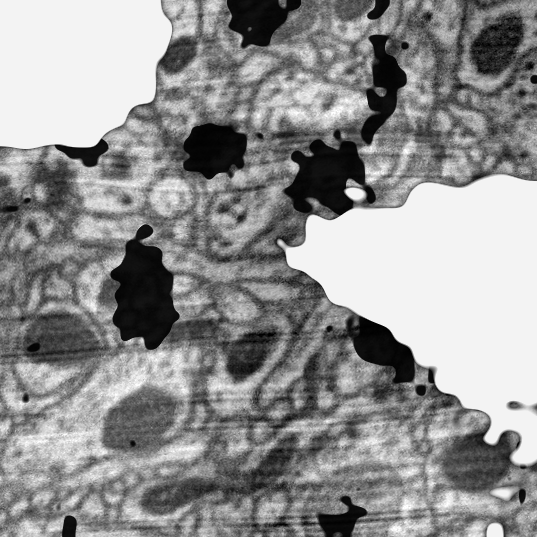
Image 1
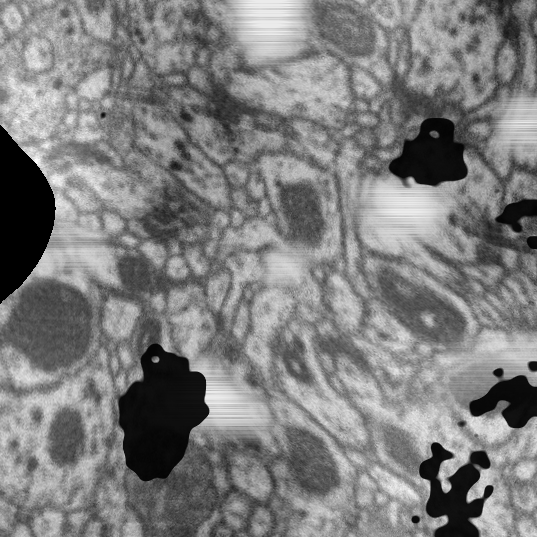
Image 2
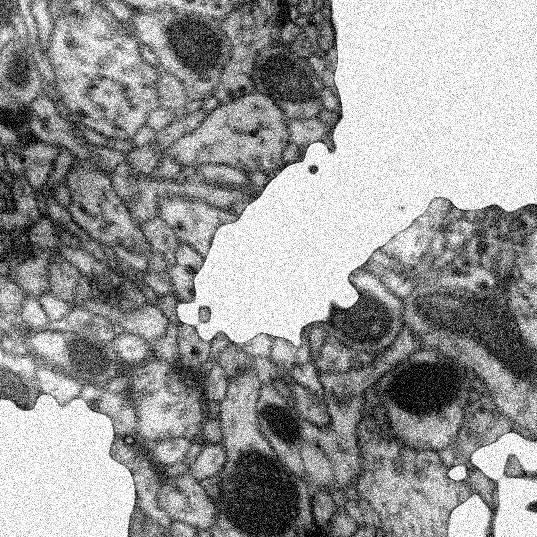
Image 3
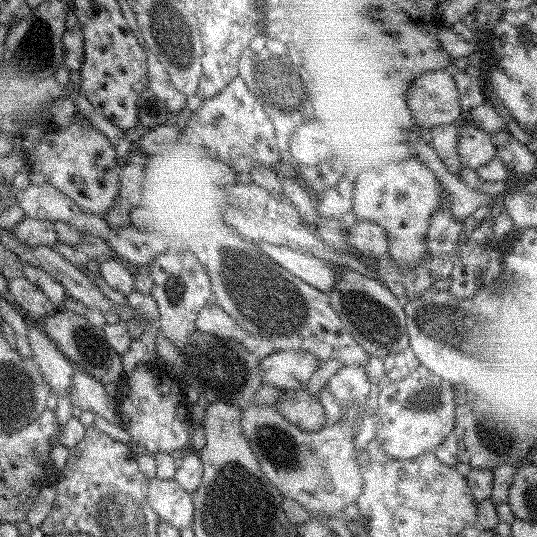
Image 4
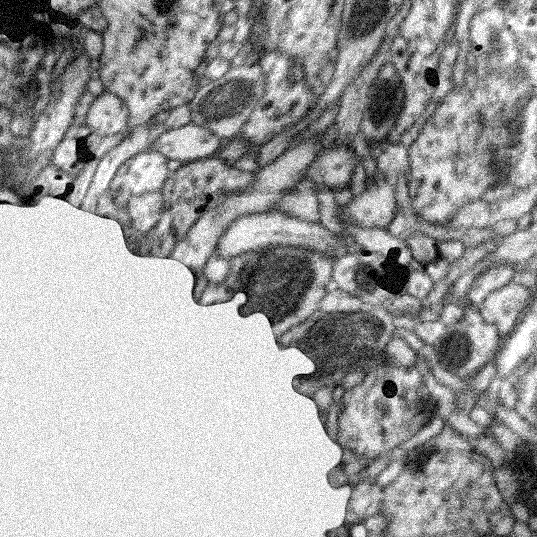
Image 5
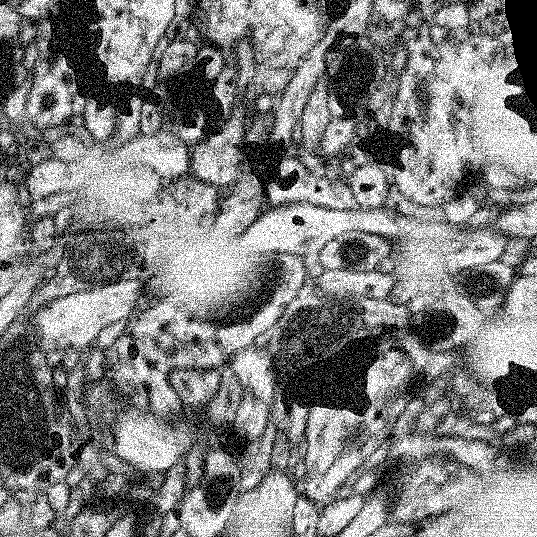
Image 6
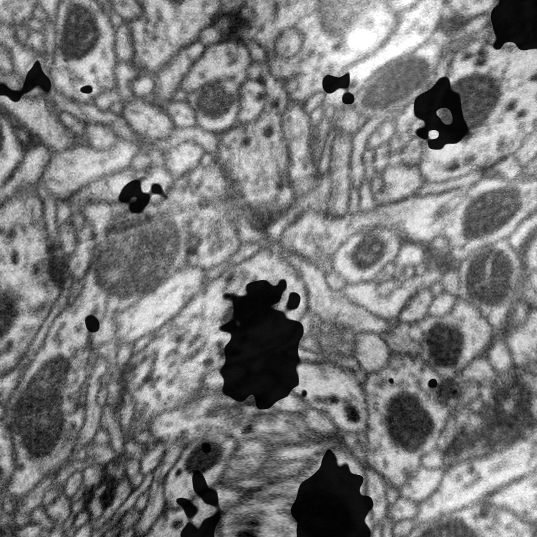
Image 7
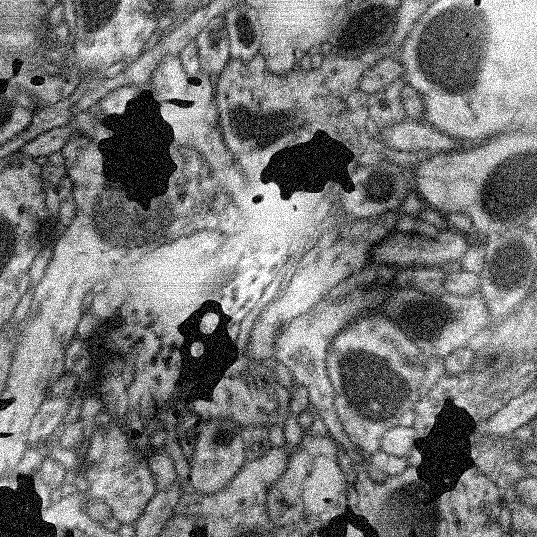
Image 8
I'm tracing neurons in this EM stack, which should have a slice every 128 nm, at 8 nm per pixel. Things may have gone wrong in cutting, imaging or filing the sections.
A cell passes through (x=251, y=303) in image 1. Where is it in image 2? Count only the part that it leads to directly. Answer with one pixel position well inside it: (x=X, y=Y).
(x=317, y=502)

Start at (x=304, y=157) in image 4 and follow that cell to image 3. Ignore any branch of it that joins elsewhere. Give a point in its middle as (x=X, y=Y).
(x=310, y=131)

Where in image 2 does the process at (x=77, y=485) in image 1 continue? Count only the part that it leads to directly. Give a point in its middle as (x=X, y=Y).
(x=393, y=486)

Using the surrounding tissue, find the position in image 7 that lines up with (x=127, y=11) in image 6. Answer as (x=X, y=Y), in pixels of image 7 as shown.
(x=161, y=7)

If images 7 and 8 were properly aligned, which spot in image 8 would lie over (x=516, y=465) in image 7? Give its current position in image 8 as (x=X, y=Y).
(x=482, y=429)

